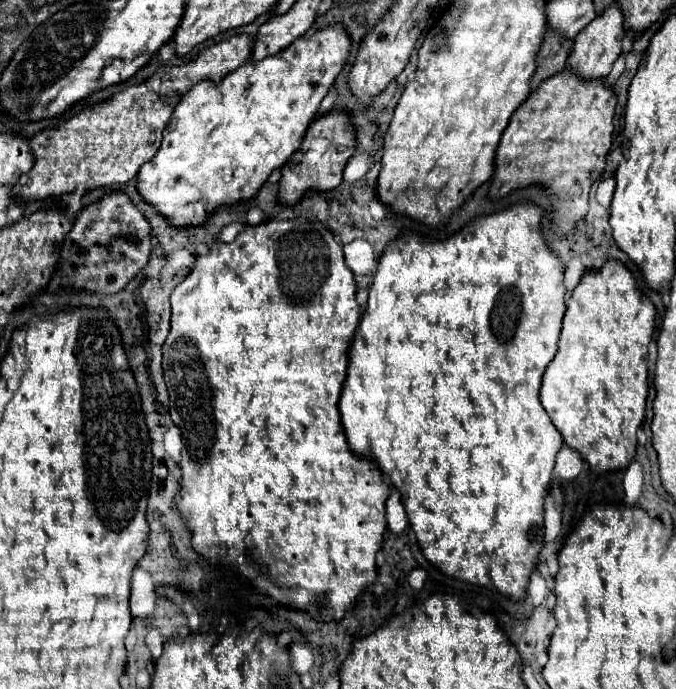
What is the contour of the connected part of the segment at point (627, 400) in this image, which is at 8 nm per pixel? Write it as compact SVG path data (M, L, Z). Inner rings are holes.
M605 262L597 274L585 274L567 302L567 312L559 336L559 350L543 374L541 404L557 430L563 434L565 444L577 450L597 474L625 470L635 458L637 430L645 420L649 392L645 358L649 356L653 330L655 308L651 300L639 292L633 274L621 266L621 262Z

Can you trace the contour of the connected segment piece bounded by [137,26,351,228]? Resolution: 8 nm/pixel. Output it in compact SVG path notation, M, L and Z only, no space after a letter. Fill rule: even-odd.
M341 26L317 30L311 38L297 38L281 54L257 63L247 62L227 74L219 84L199 82L177 102L173 120L169 120L161 148L141 166L137 174L137 190L173 228L203 226L207 216L219 206L253 200L275 168L281 168L293 152L299 150L305 130L311 124L321 100L349 58L351 40Z

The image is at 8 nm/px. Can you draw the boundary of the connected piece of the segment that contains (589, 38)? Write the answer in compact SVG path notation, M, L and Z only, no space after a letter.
M617 4L609 6L603 16L597 16L589 26L585 26L579 36L573 40L573 52L569 54L569 60L567 60L567 66L571 68L573 74L579 74L579 78L585 78L585 80L595 80L595 78L605 78L611 68L613 68L613 62L619 58L621 54L621 46L623 46L623 38L625 38L625 32L623 32L623 14L621 14L621 8Z

